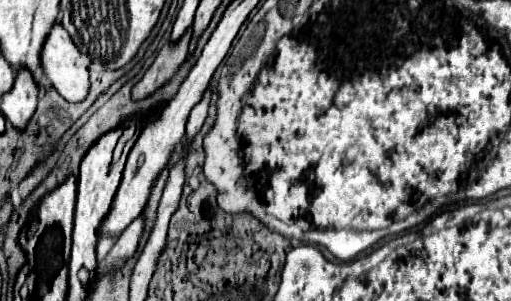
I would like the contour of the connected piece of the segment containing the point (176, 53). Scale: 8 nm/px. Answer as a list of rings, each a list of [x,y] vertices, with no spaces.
[[[191,29],[183,35],[183,39],[175,45],[165,45],[155,63],[149,67],[149,71],[145,73],[145,77],[133,87],[131,91],[131,99],[133,101],[141,101],[145,97],[149,97],[151,93],[155,93],[157,89],[161,89],[165,83],[171,81],[171,77],[179,71],[181,63],[187,57],[187,45],[189,45],[189,37],[191,37]]]

